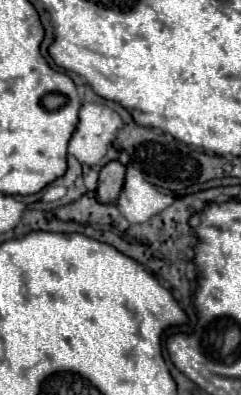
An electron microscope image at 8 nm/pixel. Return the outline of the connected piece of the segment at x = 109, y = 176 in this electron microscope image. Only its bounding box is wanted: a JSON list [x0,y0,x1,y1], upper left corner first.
[96,161,126,203]

